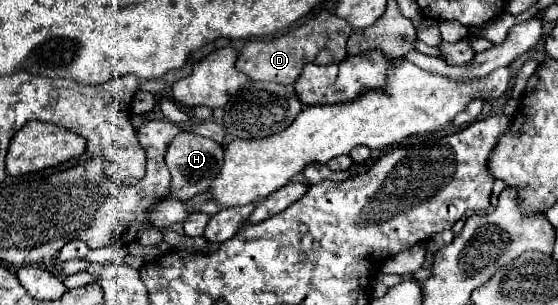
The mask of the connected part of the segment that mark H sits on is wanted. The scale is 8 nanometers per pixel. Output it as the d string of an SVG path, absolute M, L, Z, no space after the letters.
M190 131L178 133L166 151L166 165L168 165L170 177L172 177L168 199L188 201L188 199L196 197L198 193L206 193L208 183L212 183L212 179L220 173L222 155L224 155L224 149L220 143L216 143L208 137L202 137L202 135L194 135Z

